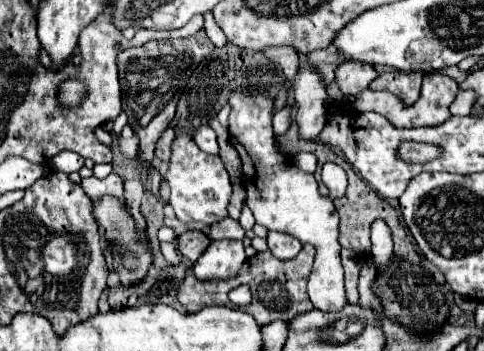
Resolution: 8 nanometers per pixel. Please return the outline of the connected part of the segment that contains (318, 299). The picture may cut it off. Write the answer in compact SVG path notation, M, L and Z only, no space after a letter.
M233 92L229 98L229 134L231 144L237 148L243 162L243 184L247 190L247 206L251 208L255 222L267 230L277 230L295 236L303 244L313 244L317 248L313 272L309 276L307 292L313 302L313 308L323 312L341 312L347 304L343 288L343 266L341 266L341 246L337 240L339 234L339 214L331 198L317 192L317 180L313 174L297 170L283 154L275 148L275 136L271 128L271 108L273 102L265 96L251 96L243 92Z

